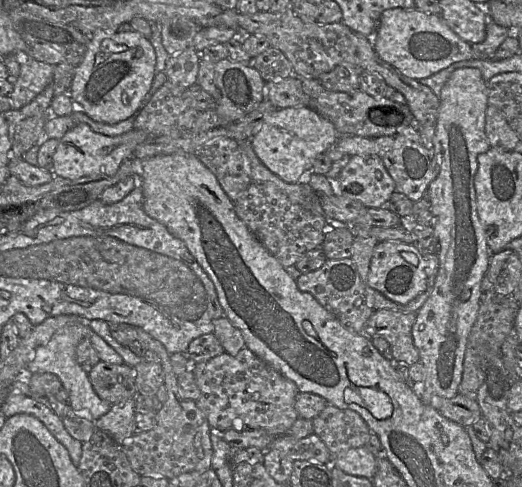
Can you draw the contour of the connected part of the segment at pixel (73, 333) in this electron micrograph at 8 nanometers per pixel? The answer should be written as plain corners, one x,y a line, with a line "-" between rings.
85,323
70,326
57,332
47,345
37,349
35,358
28,364
27,369
33,374
49,372
58,376
68,393
69,405
75,414
95,422
110,410
111,404
97,395
91,384
88,373
76,360
76,347
79,342
85,338
88,338
91,341
101,361
118,365
124,364
121,355
117,353
100,335
95,333
90,328
89,324

